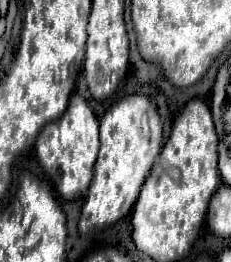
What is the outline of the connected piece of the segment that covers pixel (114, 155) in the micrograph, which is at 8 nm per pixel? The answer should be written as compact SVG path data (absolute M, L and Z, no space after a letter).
M128 94L112 104L100 118L100 154L94 164L94 178L86 192L80 218L80 232L116 224L134 206L140 188L162 146L162 122L156 102L144 94Z

